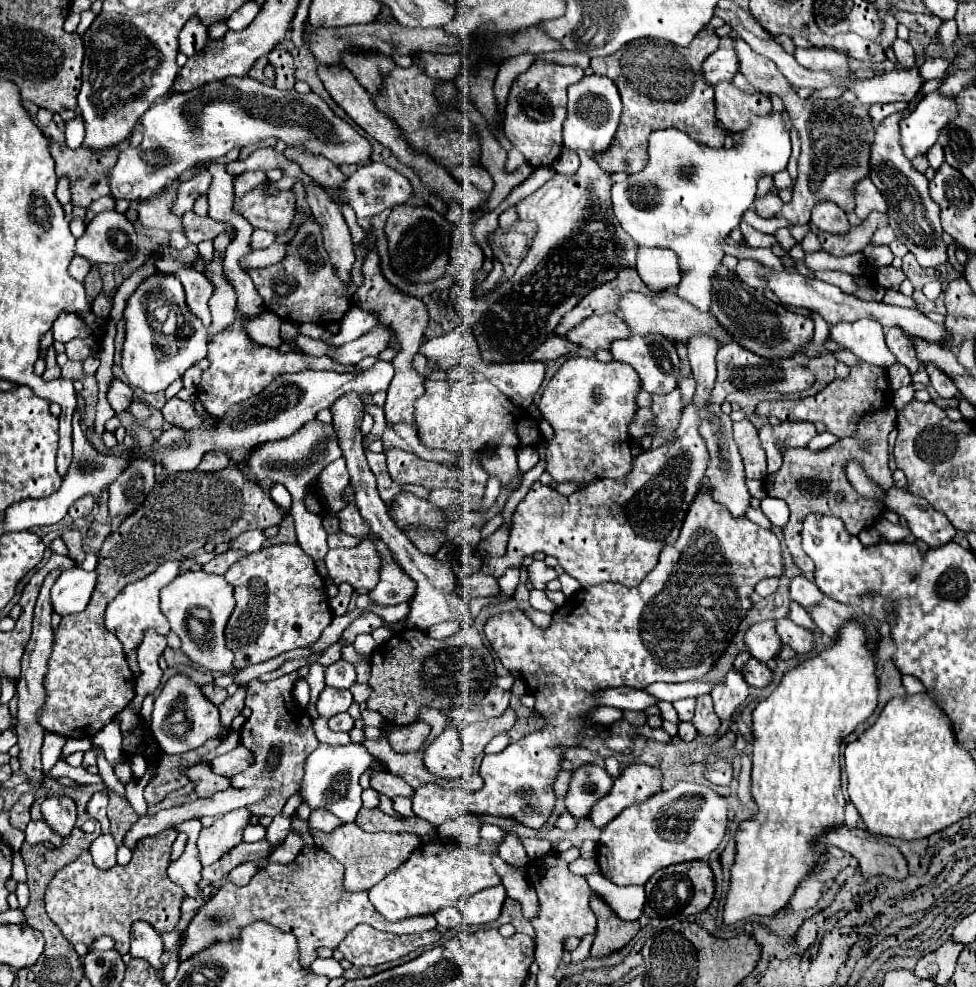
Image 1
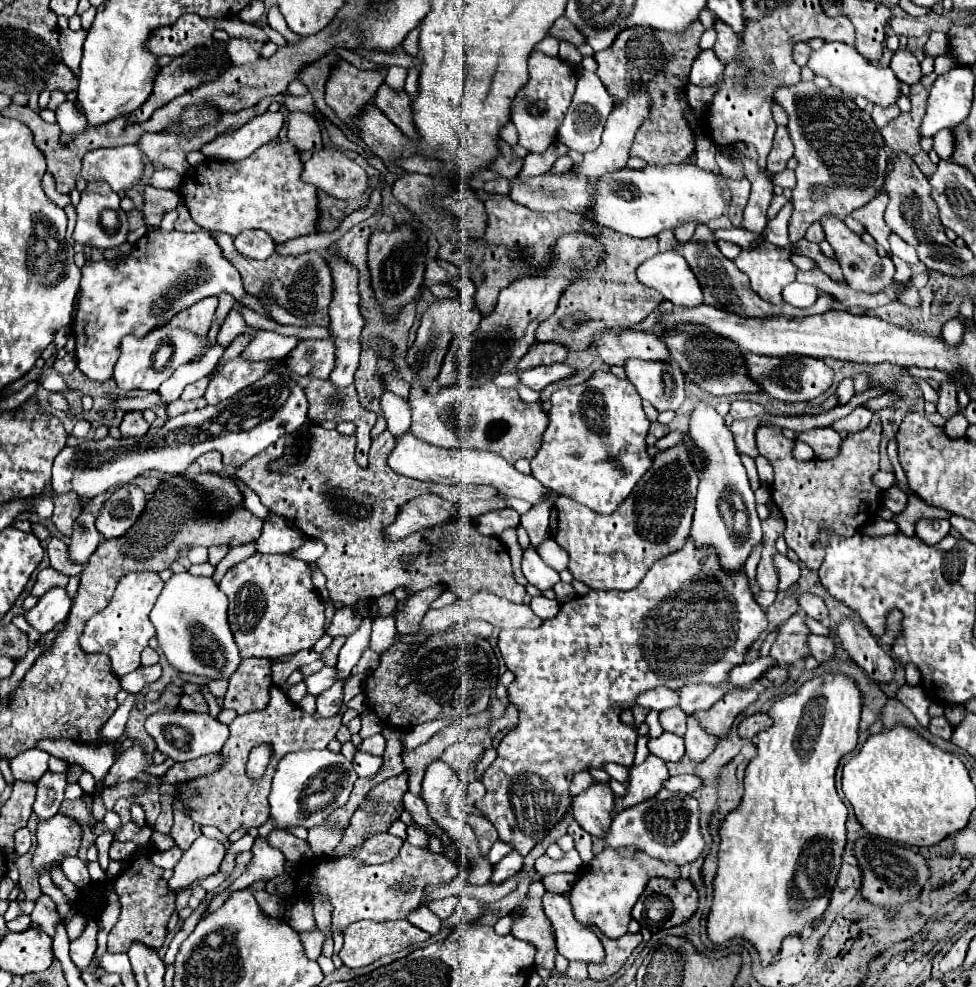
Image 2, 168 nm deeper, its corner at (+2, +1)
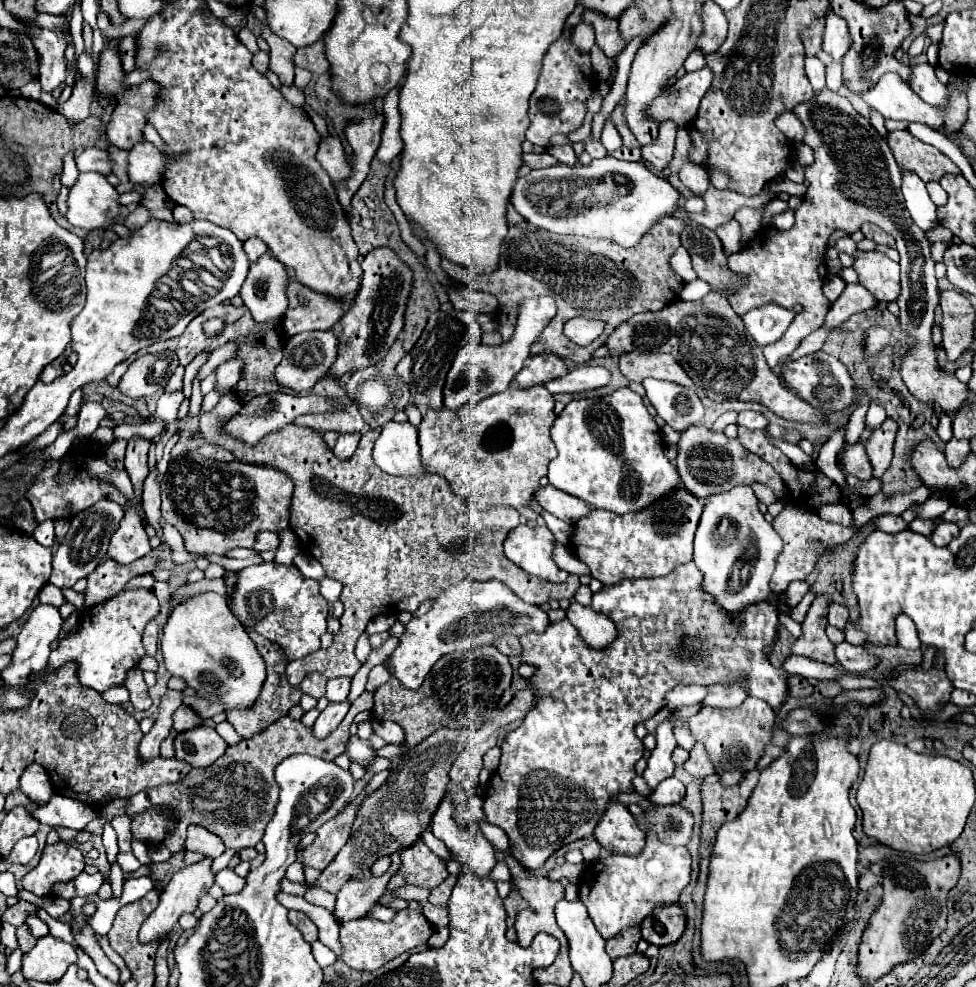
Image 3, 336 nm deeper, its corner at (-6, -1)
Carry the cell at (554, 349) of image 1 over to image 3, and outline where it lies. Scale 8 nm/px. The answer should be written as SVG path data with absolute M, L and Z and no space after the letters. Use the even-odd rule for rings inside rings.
M542 354L542 356L530 356L524 364L524 368L516 374L514 384L518 388L532 388L548 384L548 380L556 380L568 372L566 362L554 354Z

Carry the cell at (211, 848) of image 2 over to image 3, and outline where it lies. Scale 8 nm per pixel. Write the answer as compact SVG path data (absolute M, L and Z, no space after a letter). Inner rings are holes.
M204 858L202 862L198 862L198 864L192 864L192 866L186 866L184 870L180 870L180 872L176 872L174 876L172 876L172 880L168 882L168 886L162 890L162 894L160 894L160 904L158 904L158 908L148 916L148 920L142 924L142 928L140 928L140 934L138 934L138 940L142 942L142 944L148 944L148 942L160 942L160 940L164 940L172 930L174 930L174 926L176 926L176 922L178 922L178 918L182 916L182 914L192 914L194 910L196 910L196 906L198 906L198 900L202 898L202 894L206 894L208 890L210 890L210 886L214 884L214 874L210 872L210 864L212 864L212 860L210 858Z

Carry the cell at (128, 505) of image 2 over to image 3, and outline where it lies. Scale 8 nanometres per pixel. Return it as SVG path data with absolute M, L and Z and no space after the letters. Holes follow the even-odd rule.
M132 514L132 516L124 516L124 520L120 522L120 528L116 530L116 534L108 544L106 556L118 564L130 564L138 558L144 558L150 550L152 548L148 544L146 530L140 524L138 516Z

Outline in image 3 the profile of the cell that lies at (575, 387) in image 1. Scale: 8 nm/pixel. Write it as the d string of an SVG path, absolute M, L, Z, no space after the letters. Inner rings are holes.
M630 388L616 390L602 398L572 400L552 424L550 436L558 448L558 458L548 466L548 482L566 494L582 498L592 508L602 508L616 514L640 512L640 508L648 508L648 504L654 504L682 486L676 466L664 456L660 428L642 404L642 398Z

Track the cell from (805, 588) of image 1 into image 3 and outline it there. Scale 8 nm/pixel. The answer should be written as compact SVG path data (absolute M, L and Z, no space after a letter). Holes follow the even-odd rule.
M830 604L828 608L828 624L844 630L848 622L848 608L844 604Z

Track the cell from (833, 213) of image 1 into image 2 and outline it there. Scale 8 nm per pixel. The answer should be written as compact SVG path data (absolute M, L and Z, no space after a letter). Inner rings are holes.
M830 214L828 218L822 218L820 224L824 228L826 240L830 242L830 246L836 252L836 260L840 262L840 268L842 268L844 278L846 278L846 282L848 282L850 288L874 294L874 292L886 290L892 284L896 268L894 268L894 264L892 264L890 258L880 258L878 252L876 252L876 248L864 244L862 238L858 234L854 234L840 218L834 218L834 214Z

